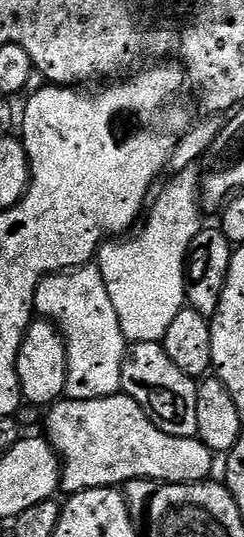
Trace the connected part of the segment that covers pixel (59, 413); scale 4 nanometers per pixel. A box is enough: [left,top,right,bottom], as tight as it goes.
[44,394,215,494]

